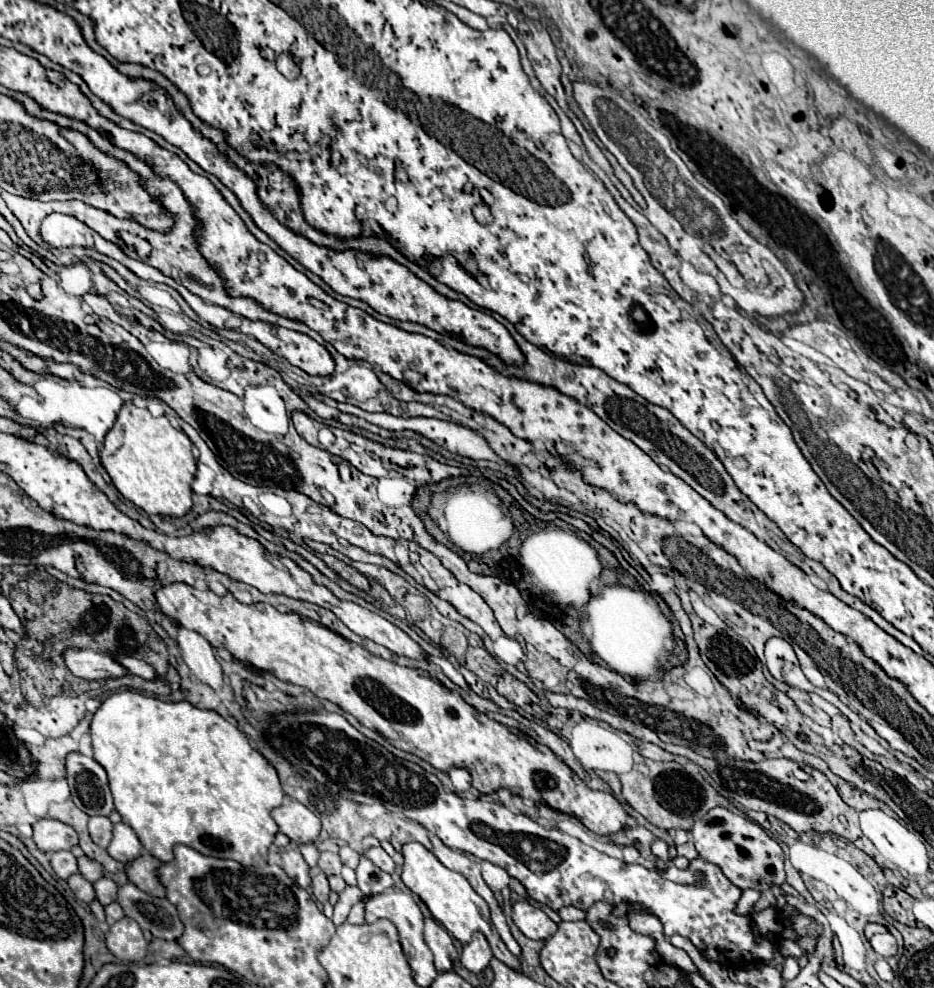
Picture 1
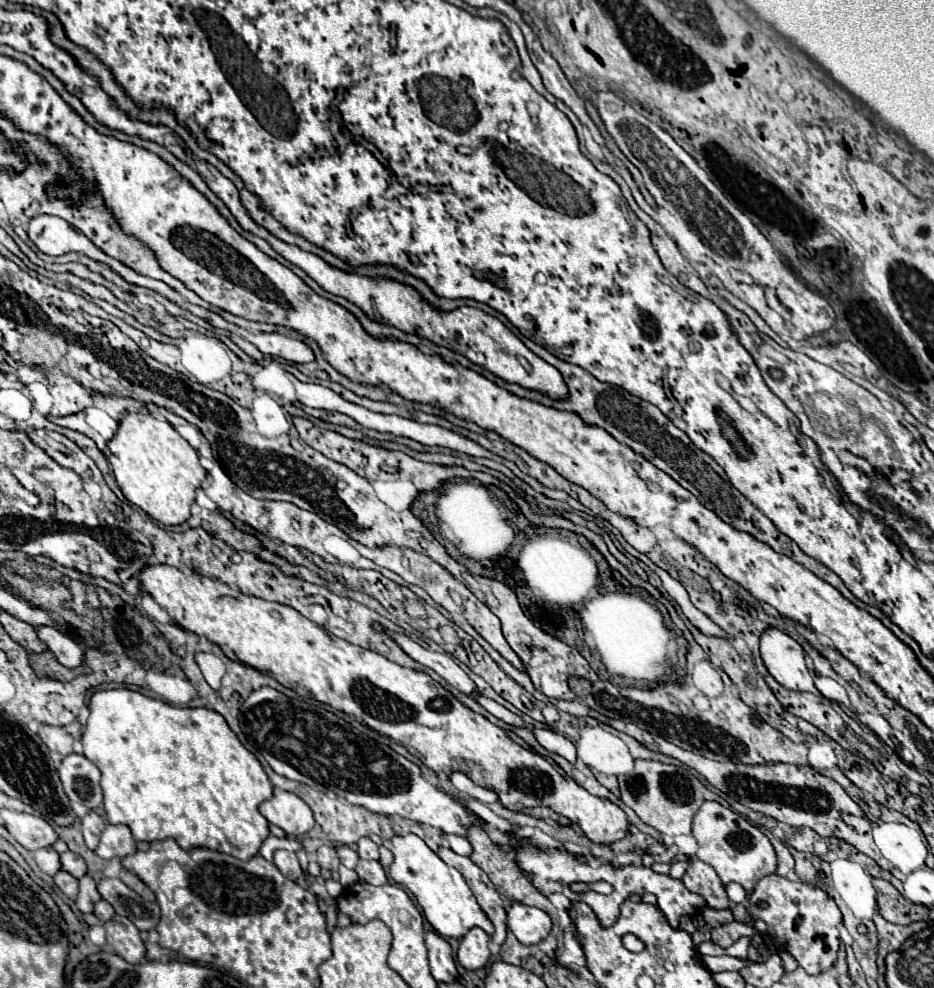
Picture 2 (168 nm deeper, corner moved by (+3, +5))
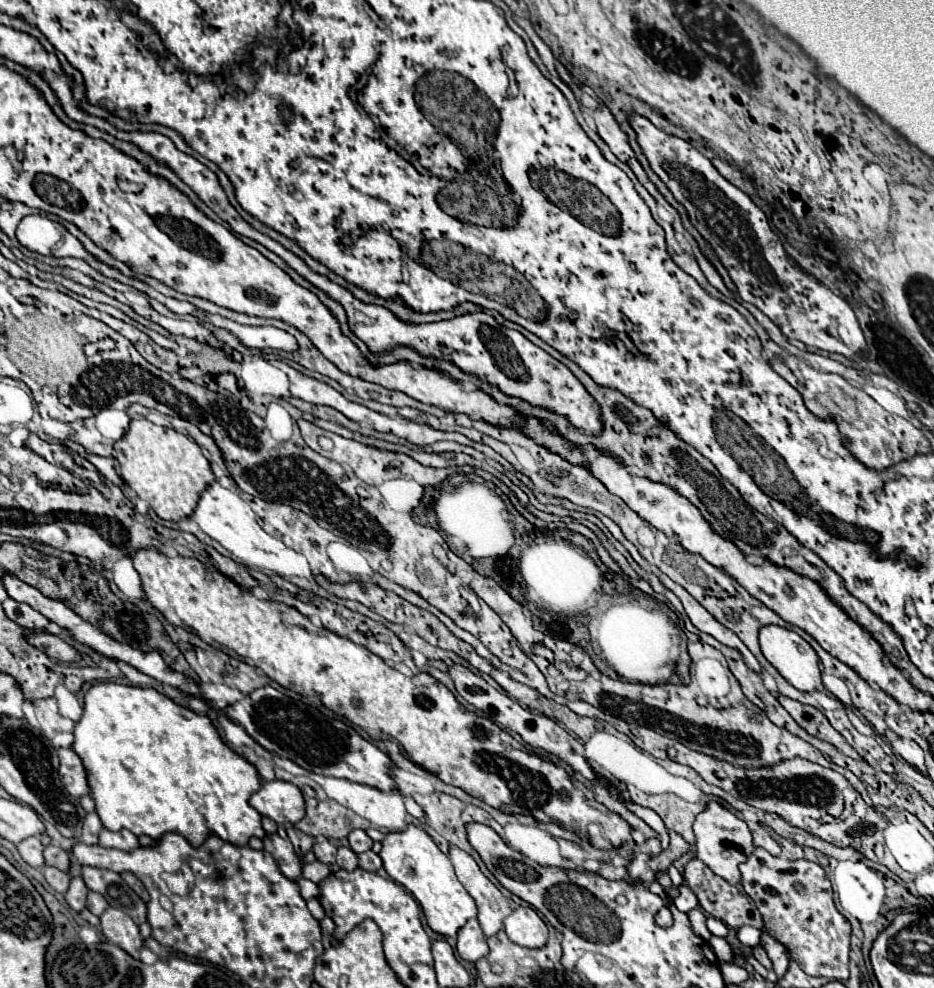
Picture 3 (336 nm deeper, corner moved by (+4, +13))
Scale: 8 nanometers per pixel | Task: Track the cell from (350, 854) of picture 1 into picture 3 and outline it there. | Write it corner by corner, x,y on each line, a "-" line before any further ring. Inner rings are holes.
341,846
337,852
337,864
343,870
355,870
357,868
357,854
351,848

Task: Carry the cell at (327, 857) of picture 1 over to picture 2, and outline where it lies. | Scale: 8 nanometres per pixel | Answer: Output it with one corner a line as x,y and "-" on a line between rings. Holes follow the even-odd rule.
326,844
318,848
316,860
318,860
320,868
328,868
328,870
332,870
332,872
336,872
338,866
340,866
340,860
338,860
338,854
336,854
334,846
326,846

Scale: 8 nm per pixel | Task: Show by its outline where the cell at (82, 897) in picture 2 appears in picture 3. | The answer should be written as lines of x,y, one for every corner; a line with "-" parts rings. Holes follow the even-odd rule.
75,876
75,878
71,878
71,886
65,892
65,900
75,912
81,912
87,906
87,894
89,894
89,888
85,886
83,878

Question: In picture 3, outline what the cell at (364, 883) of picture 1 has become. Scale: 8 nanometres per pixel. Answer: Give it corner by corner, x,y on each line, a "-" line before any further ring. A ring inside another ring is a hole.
367,850
363,854
359,854
359,868
367,870
367,872
377,872
383,866
379,854
375,854
373,850

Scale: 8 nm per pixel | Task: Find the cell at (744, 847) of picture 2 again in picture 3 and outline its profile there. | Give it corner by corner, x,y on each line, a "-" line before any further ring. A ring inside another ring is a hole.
711,800
711,802
705,804
705,810
697,814
695,824
693,824
693,832
697,836
695,856
699,860
703,860
717,876
727,880
729,884
739,884
741,882
739,864
747,862
747,858
755,850
749,826
741,818
737,818
729,808
725,808
723,804

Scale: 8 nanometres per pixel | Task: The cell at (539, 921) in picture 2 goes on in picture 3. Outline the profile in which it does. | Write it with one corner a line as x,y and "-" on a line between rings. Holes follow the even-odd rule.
519,906
505,918
505,932
525,948
541,948
547,942
547,926
529,906

